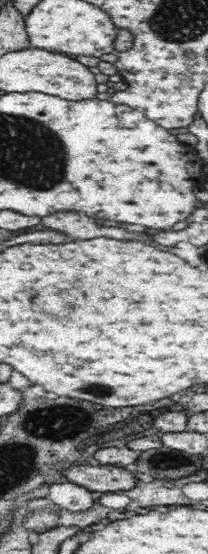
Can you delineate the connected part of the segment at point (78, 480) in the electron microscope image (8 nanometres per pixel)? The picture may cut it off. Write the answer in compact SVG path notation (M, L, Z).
M117 465L73 466L65 470L67 478L79 486L100 495L107 492L125 492L137 486L137 477Z

